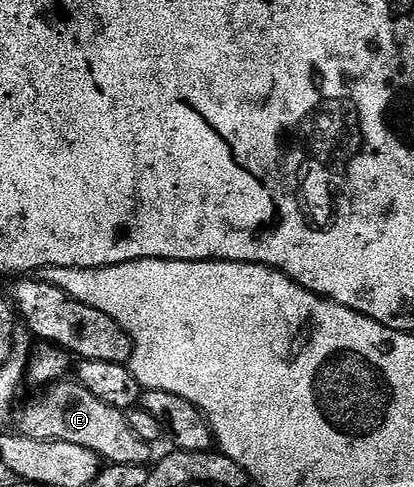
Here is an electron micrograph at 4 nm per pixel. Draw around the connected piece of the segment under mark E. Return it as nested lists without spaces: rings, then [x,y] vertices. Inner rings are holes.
[[[60,380],[54,383],[40,393],[43,395],[36,402],[29,403],[20,414],[18,411],[18,433],[33,440],[81,444],[81,448],[89,448],[89,452],[107,464],[147,466],[152,461],[151,446],[131,427],[128,415],[102,398],[93,396],[93,392],[89,392],[78,381],[71,381]]]

